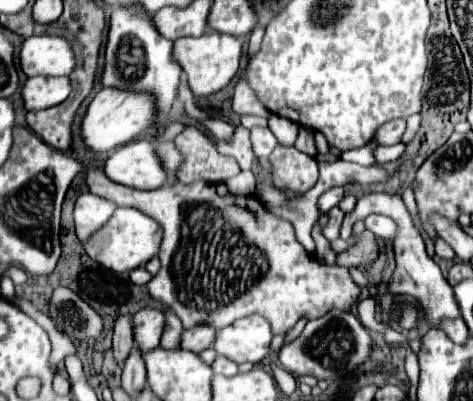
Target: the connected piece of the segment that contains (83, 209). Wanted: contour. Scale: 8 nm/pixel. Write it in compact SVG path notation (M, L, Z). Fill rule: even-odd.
M90 192L80 194L74 206L74 226L80 242L88 242L88 238L112 218L116 208L118 204L102 196L96 196Z

